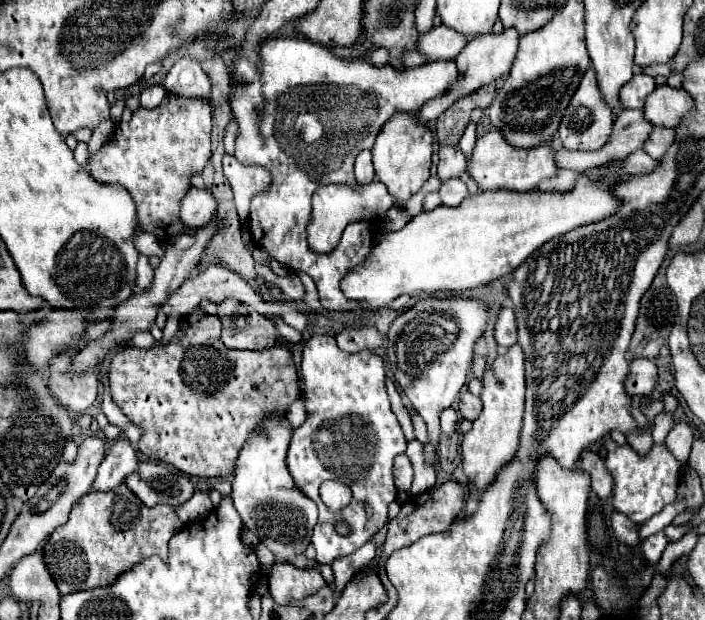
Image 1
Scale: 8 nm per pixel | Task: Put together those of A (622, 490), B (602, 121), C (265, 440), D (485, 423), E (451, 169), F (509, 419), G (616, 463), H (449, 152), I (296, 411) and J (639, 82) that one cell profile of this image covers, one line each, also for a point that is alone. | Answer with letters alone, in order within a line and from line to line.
A G
B
C
D F
E H
I
J

